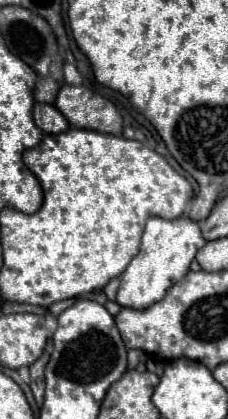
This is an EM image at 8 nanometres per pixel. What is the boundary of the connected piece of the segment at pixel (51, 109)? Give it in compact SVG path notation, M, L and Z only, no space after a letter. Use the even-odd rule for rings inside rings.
M35 103L33 119L35 119L35 125L45 133L61 133L69 129L67 119L59 113L55 105L49 105L49 103Z

